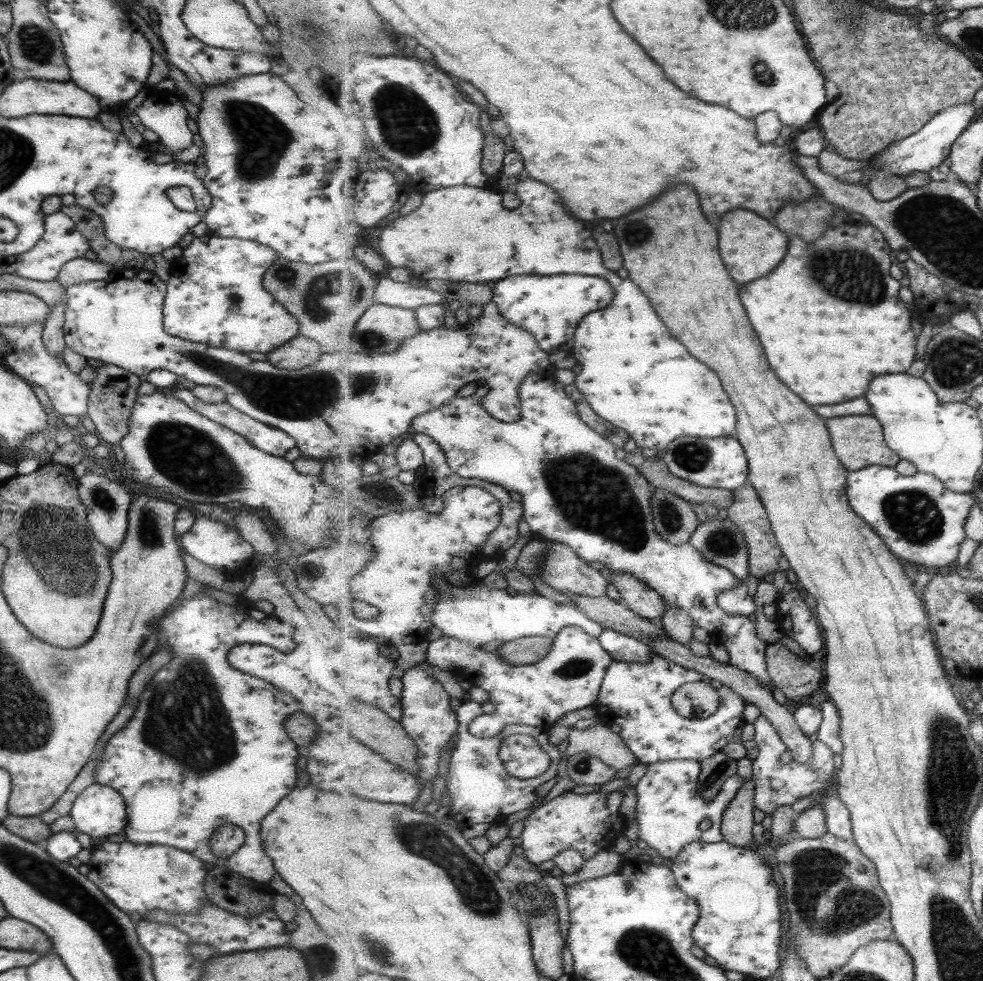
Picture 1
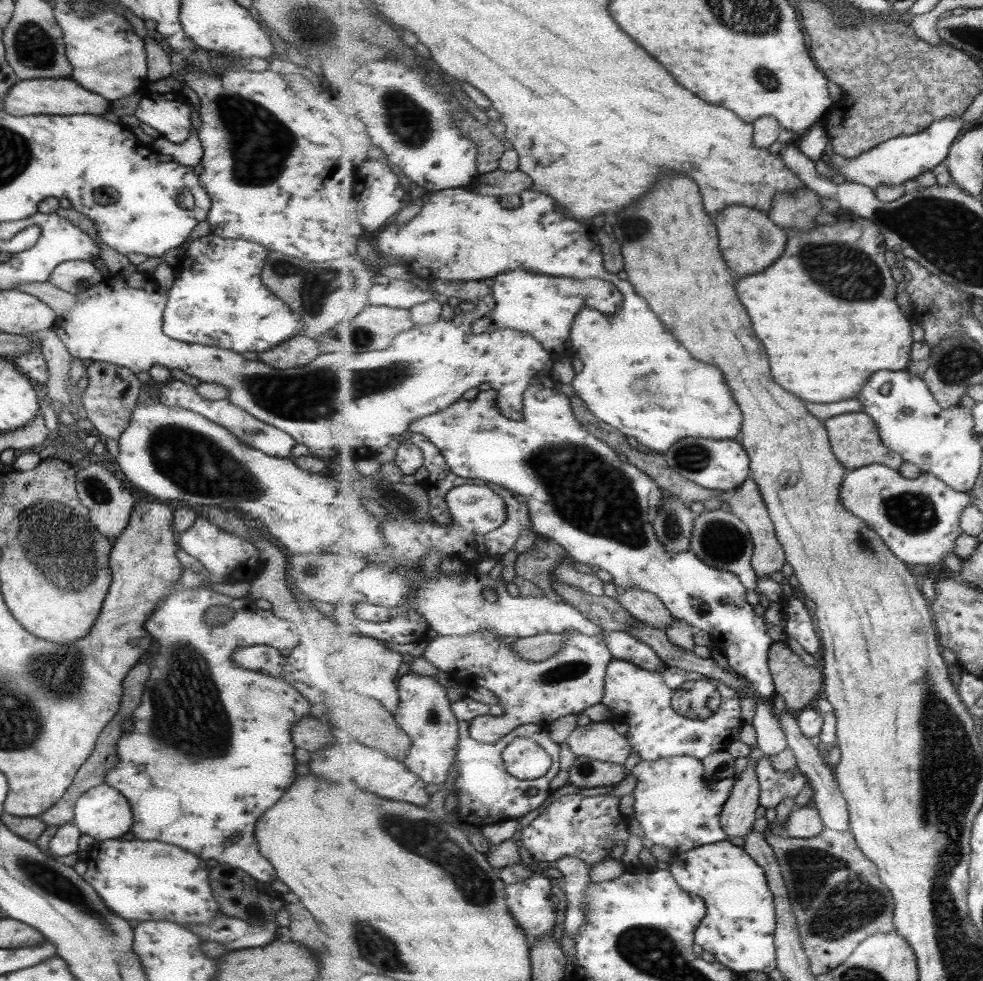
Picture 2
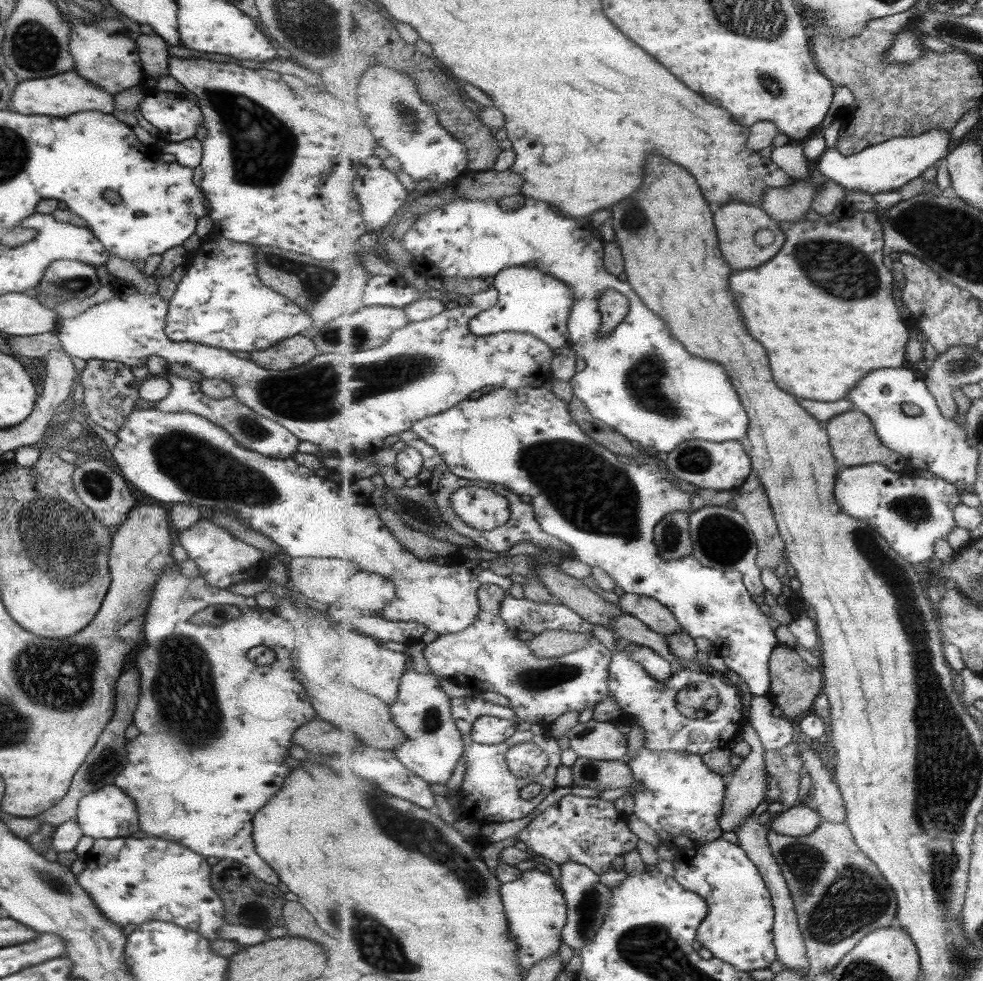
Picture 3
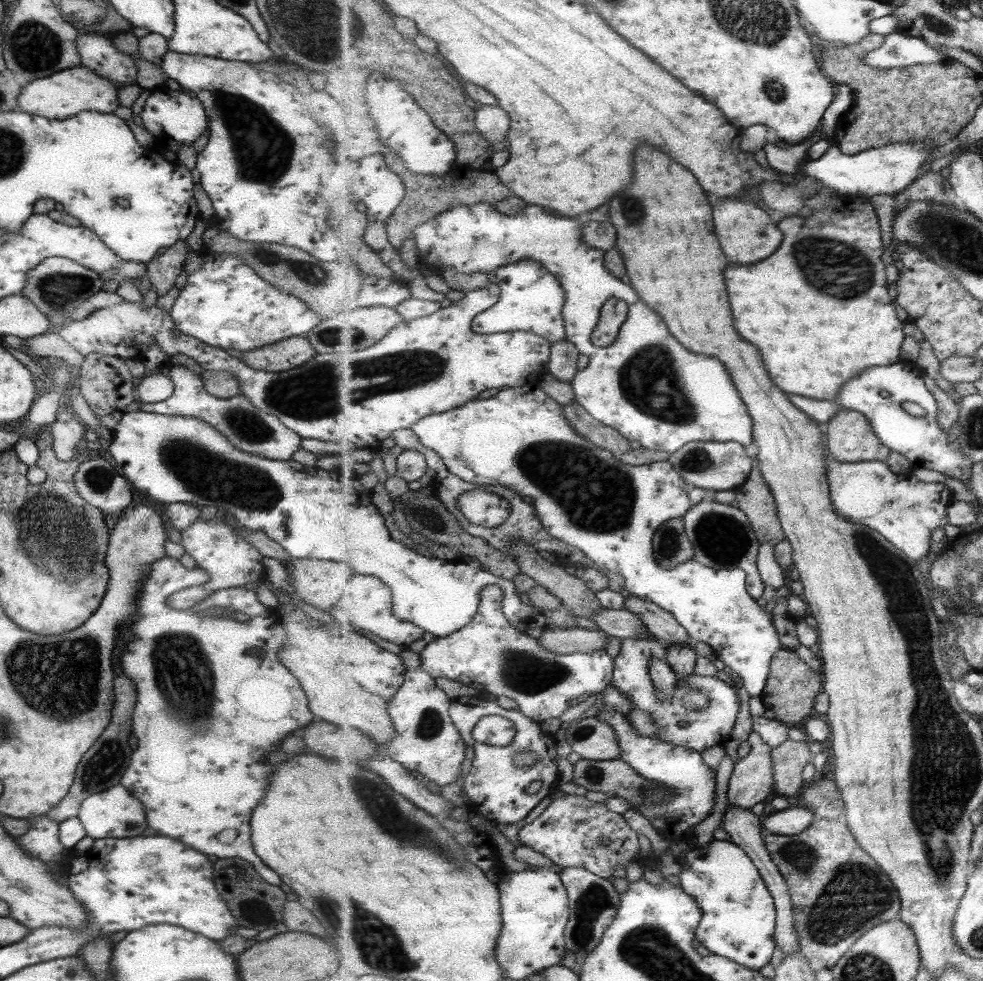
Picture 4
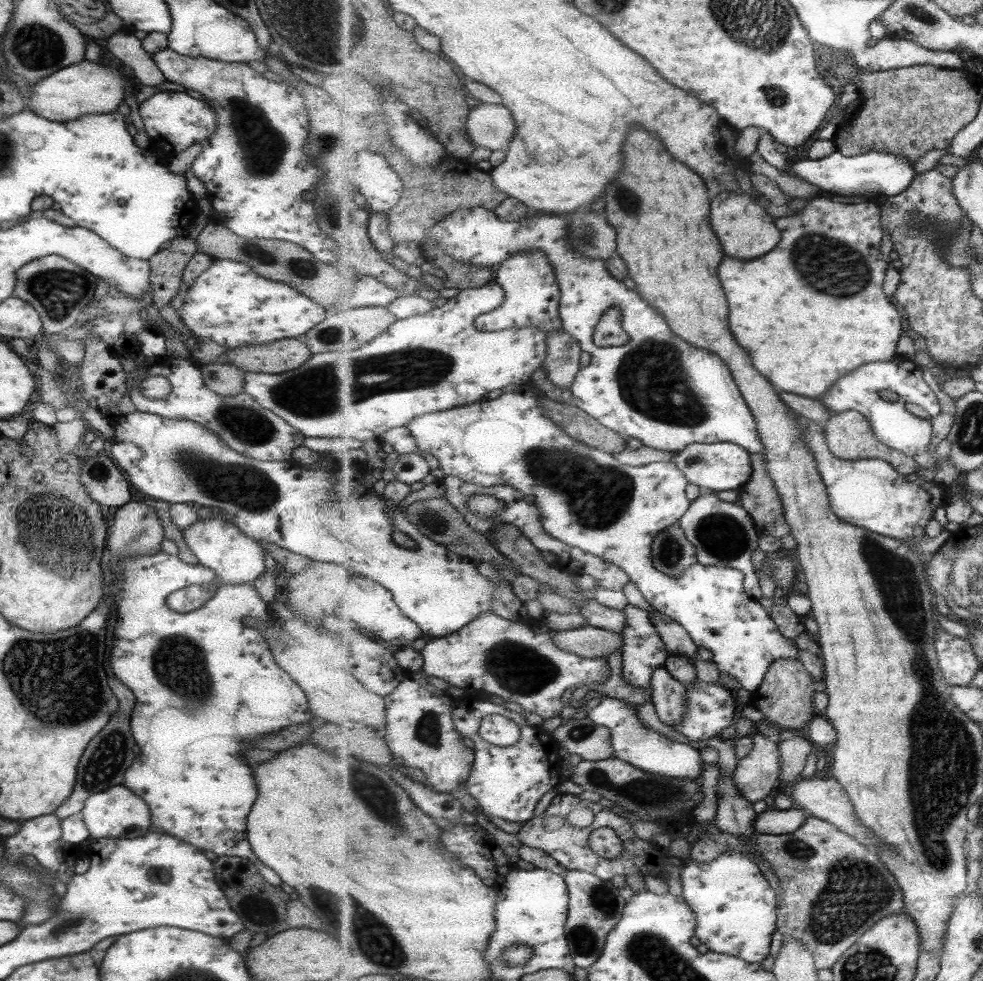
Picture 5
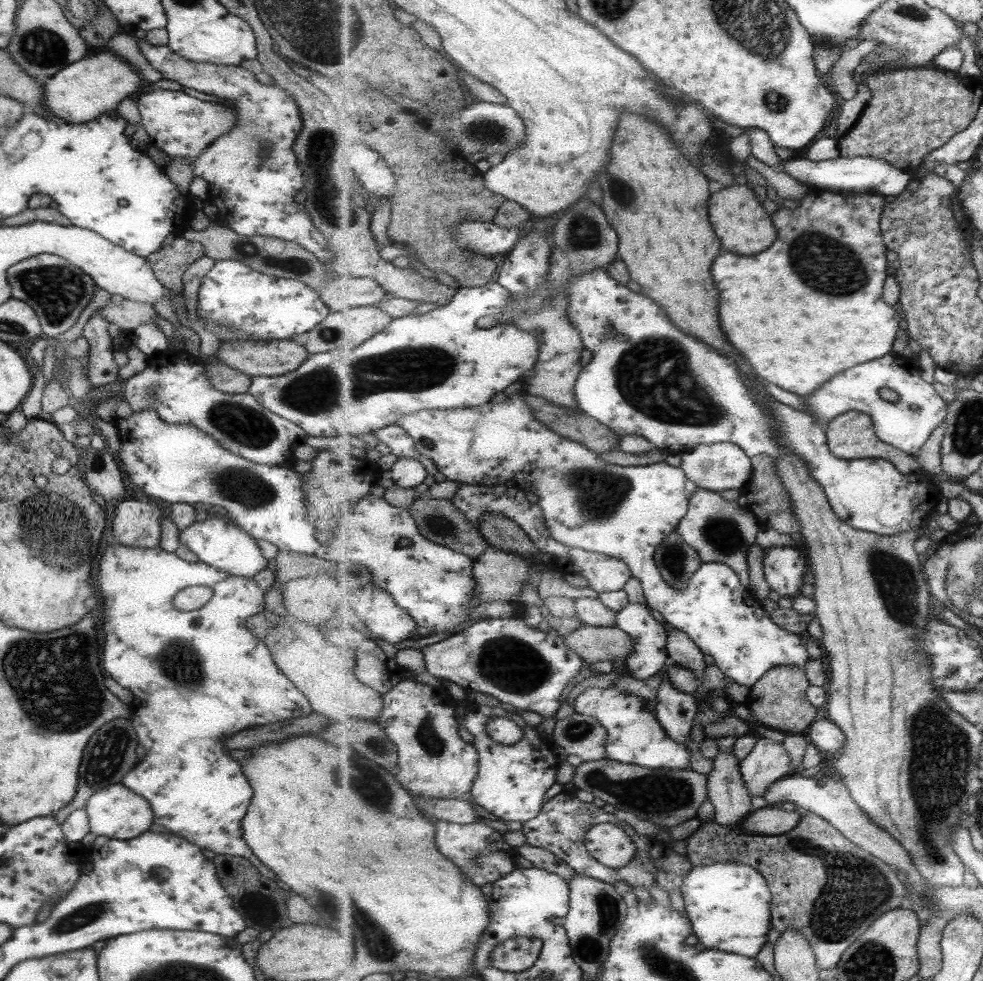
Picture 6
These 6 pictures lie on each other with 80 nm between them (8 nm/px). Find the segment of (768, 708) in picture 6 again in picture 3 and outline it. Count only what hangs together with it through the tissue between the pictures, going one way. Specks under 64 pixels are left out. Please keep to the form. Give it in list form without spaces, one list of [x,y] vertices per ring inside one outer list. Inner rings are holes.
[[[786,645],[777,646],[770,660],[771,688],[768,692],[770,699],[782,709],[781,716],[790,720],[803,716],[814,710],[816,698],[824,690],[825,674],[819,668],[810,666],[795,652],[794,648]]]

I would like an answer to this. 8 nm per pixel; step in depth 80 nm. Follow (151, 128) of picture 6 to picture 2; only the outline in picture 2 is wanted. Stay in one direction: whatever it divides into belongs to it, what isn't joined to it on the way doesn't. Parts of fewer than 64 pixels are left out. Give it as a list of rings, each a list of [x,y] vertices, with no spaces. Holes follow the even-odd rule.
[[[145,93],[135,108],[133,116],[143,124],[157,130],[159,136],[179,144],[191,132],[191,103],[185,98],[177,100],[170,95]]]

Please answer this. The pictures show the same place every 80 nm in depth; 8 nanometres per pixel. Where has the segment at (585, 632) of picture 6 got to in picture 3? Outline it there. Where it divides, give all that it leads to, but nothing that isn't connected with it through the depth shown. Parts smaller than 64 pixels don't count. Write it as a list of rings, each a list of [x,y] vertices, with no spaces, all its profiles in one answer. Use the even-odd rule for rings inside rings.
[[[546,630],[527,640],[527,646],[539,658],[559,658],[587,647],[593,636],[568,630]]]

